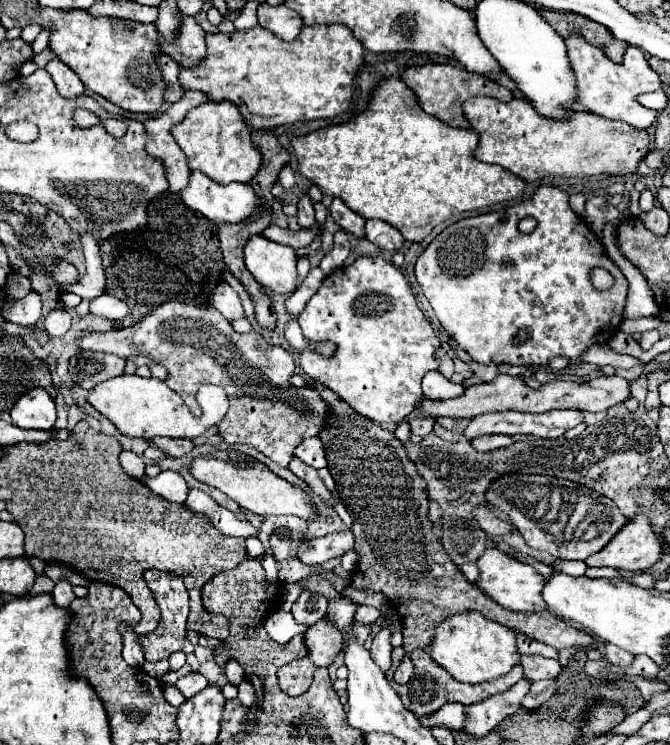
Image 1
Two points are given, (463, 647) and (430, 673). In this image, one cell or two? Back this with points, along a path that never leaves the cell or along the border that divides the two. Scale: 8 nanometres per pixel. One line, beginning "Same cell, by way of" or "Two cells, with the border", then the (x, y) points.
Two cells, with the border (429, 650), (432, 660), (435, 660), (436, 664), (441, 665), (443, 669), (446, 669), (457, 681), (471, 685), (481, 684)

